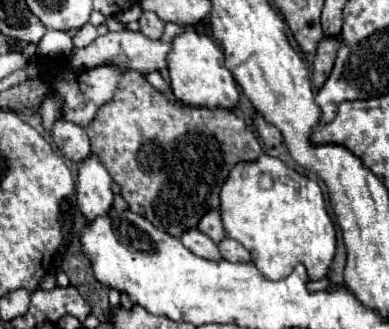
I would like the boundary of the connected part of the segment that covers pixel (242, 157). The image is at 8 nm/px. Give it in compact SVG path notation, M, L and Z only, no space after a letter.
M129 70L129 72L123 74L123 78L121 78L121 82L119 82L119 86L117 86L117 92L115 92L115 96L113 96L113 100L107 102L107 104L103 104L103 106L99 108L95 120L85 128L85 132L87 132L87 136L91 138L91 148L93 148L93 152L101 158L101 162L103 162L105 168L109 170L111 178L121 186L121 196L125 198L129 210L133 210L135 214L145 216L149 222L153 222L153 226L157 226L159 230L165 230L167 234L177 236L177 238L179 238L185 230L197 228L199 220L201 220L209 210L219 208L219 192L221 192L221 186L225 184L225 178L229 176L229 172L231 172L231 168L233 168L235 164L239 164L239 162L249 162L249 160L257 160L257 158L263 154L263 148L261 148L259 140L255 138L255 134L249 132L247 124L245 124L241 118L237 118L231 110L223 110L223 108L209 110L209 108L191 108L191 106L187 106L187 108L177 108L177 106L169 104L163 94L155 92L155 88L145 80L145 76L139 74L139 72L135 72L135 70Z

